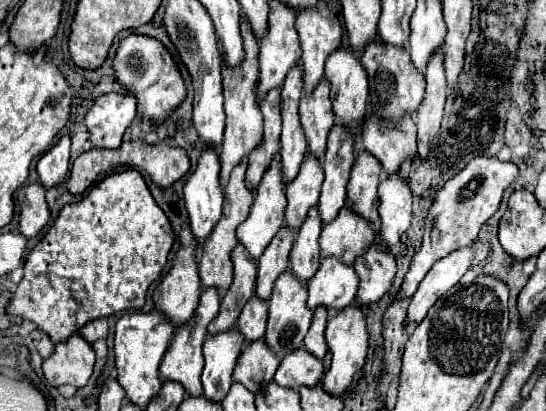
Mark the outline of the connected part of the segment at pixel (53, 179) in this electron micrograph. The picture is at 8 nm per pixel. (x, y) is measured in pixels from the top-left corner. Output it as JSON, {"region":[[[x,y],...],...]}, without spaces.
{"region":[[[62,135],[58,143],[40,157],[36,171],[40,175],[40,183],[48,189],[62,183],[68,175],[70,167],[70,137]]]}

